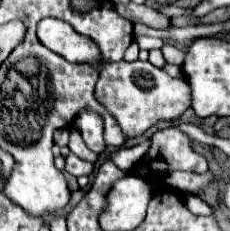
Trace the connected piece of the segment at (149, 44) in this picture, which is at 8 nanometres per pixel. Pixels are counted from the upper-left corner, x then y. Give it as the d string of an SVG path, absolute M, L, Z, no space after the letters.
M148 36L136 37L136 43L138 44L140 50L152 50L161 49L164 45L164 41L160 38L153 38Z

